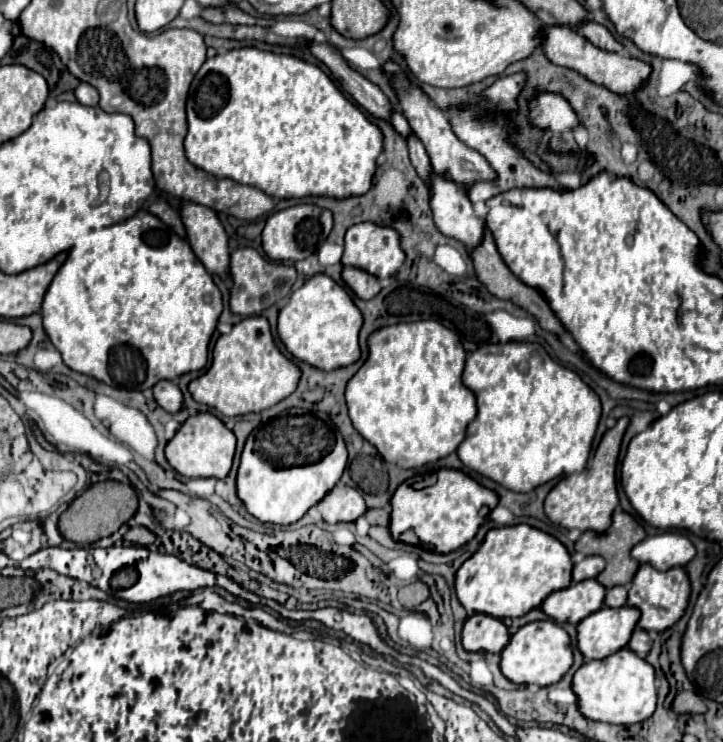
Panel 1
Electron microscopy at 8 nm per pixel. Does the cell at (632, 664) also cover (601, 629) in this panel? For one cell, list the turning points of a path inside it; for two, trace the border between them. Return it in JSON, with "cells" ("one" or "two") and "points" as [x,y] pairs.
{"cells":"two","points":[[585,662],[605,659],[606,657],[609,657],[610,655],[616,653],[616,651],[620,651],[620,649],[624,649],[624,647],[628,646]]}

